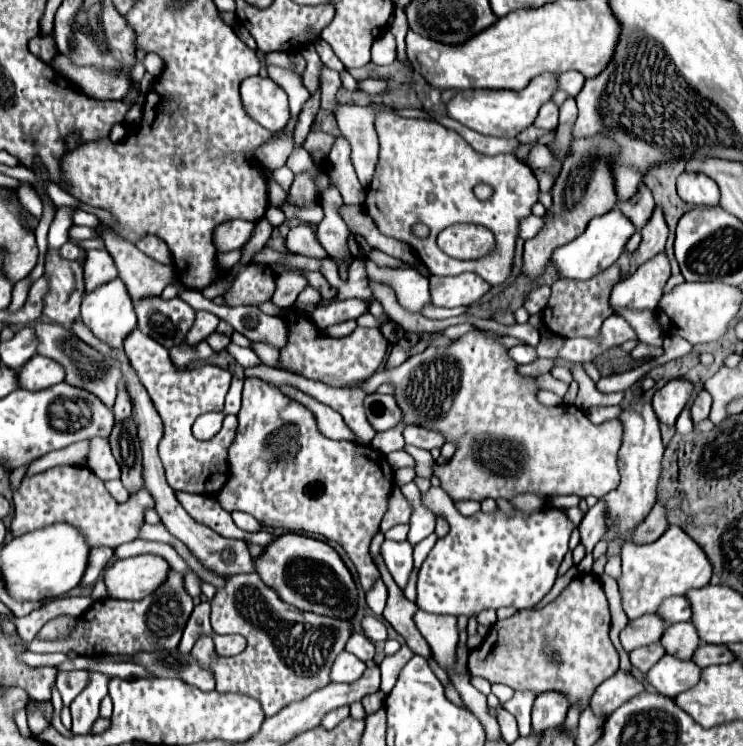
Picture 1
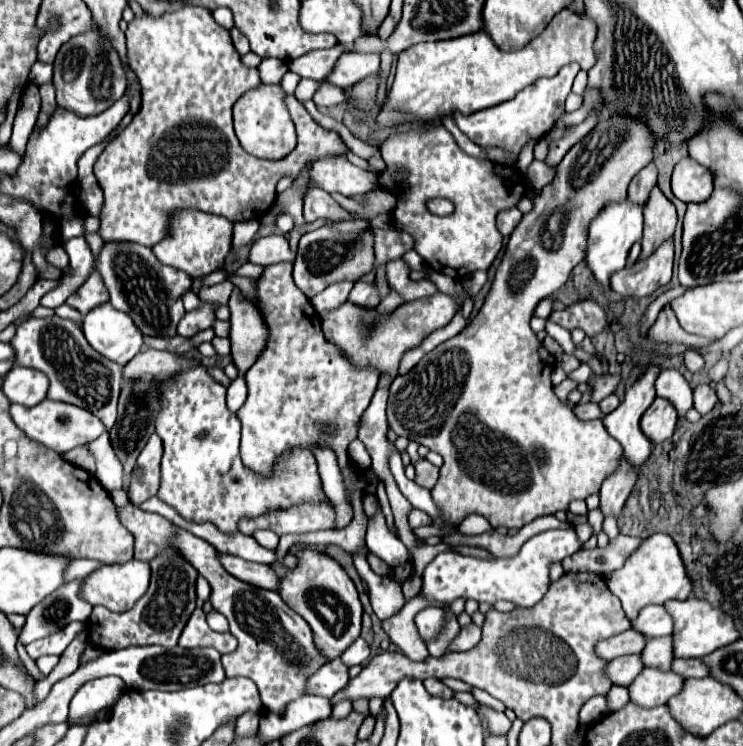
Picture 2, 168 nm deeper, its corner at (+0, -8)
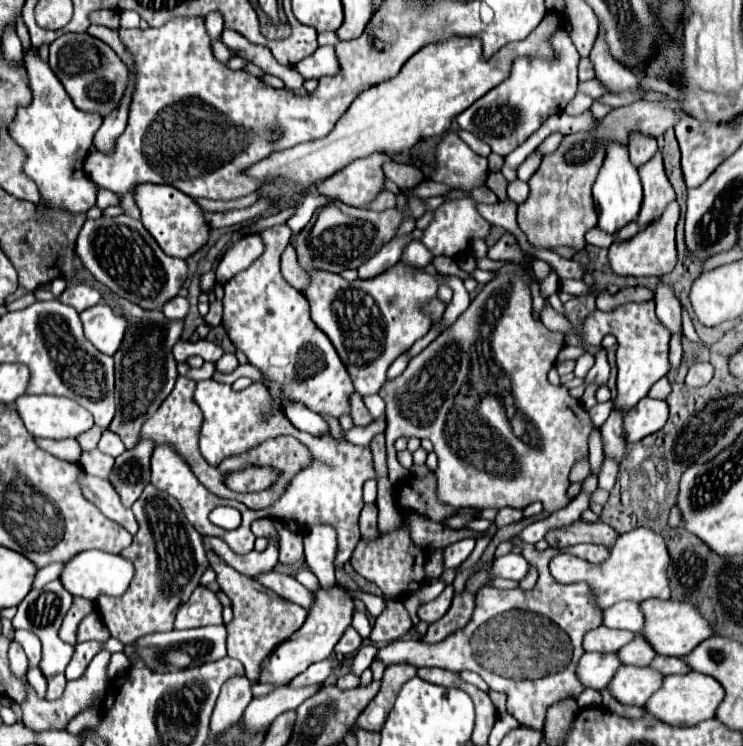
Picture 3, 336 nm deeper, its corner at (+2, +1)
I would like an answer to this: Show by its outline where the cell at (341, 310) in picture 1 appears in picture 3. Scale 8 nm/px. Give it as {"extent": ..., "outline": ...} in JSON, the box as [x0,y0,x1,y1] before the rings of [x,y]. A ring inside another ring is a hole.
{"extent":[359,234,411,278],"outline":[[[403,234],[399,238],[393,238],[389,244],[385,244],[369,262],[361,264],[359,268],[359,278],[373,278],[381,272],[385,272],[389,266],[397,264],[401,258],[401,252],[405,244],[411,242],[411,234]]]}

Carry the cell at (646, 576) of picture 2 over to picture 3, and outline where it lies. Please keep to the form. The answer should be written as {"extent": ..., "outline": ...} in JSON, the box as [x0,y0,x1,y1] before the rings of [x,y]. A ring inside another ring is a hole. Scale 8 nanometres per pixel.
{"extent":[551,528,669,608],"outline":[[[635,528],[631,532],[621,534],[609,550],[609,560],[601,564],[589,564],[571,554],[557,554],[551,560],[551,574],[561,584],[575,584],[585,582],[591,592],[595,594],[595,604],[599,608],[609,608],[621,600],[643,602],[647,598],[669,600],[669,580],[667,580],[667,564],[669,554],[665,548],[665,540],[649,528]]]}

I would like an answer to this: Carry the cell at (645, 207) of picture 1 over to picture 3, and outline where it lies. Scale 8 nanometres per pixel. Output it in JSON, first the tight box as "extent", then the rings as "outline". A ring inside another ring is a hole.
{"extent":[629,132,657,166],"outline":[[[639,132],[629,134],[629,156],[631,156],[635,166],[645,164],[645,160],[649,160],[653,156],[653,152],[657,152],[657,140],[655,138],[643,136]]]}

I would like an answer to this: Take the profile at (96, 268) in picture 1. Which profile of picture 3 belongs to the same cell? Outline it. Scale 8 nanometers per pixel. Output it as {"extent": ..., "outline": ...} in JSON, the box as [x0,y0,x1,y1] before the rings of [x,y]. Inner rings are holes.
{"extent":[59,284,101,312],"outline":[[[77,284],[77,286],[67,286],[65,292],[59,296],[59,300],[67,306],[73,306],[77,312],[83,312],[91,306],[97,306],[101,302],[101,294],[91,286]]]}

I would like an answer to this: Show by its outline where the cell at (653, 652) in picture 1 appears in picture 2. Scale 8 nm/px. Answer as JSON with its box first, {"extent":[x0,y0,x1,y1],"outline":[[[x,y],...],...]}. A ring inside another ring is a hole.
{"extent":[607,655,645,687],"outline":[[[623,655],[607,665],[607,675],[611,677],[613,685],[629,687],[631,681],[635,681],[635,677],[643,671],[643,667],[645,665],[641,661],[641,655]]]}

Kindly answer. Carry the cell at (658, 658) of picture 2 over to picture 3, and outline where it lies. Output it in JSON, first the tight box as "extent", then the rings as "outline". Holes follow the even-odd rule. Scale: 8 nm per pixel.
{"extent":[617,636,655,666],"outline":[[[635,636],[625,648],[621,648],[617,652],[621,664],[631,664],[631,666],[649,666],[649,662],[653,660],[655,652],[653,648],[649,648],[649,644],[641,638]]]}

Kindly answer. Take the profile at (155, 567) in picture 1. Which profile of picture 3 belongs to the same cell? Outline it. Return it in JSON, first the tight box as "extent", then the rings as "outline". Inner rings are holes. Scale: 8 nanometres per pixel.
{"extent":[59,550,133,600],"outline":[[[97,550],[79,552],[71,560],[67,560],[63,564],[63,570],[59,576],[59,580],[67,592],[71,592],[73,596],[89,598],[89,600],[97,600],[97,596],[101,596],[101,594],[121,596],[129,588],[131,578],[133,578],[133,564],[129,564],[129,560],[115,556],[115,554],[97,552]]]}

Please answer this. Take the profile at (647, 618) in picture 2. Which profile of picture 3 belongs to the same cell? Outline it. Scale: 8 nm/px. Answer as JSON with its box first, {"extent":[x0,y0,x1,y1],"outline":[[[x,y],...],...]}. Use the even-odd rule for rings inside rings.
{"extent":[603,602,643,632],"outline":[[[619,602],[607,610],[603,610],[603,626],[607,628],[625,628],[631,632],[639,632],[643,628],[643,616],[637,602]]]}

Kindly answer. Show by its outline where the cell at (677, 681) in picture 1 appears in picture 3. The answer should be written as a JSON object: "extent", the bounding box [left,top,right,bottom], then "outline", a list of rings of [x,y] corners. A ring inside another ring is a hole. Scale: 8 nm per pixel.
{"extent":[607,666,663,706],"outline":[[[621,666],[607,684],[607,690],[621,704],[643,706],[649,696],[661,686],[661,680],[663,676],[647,666]]]}

